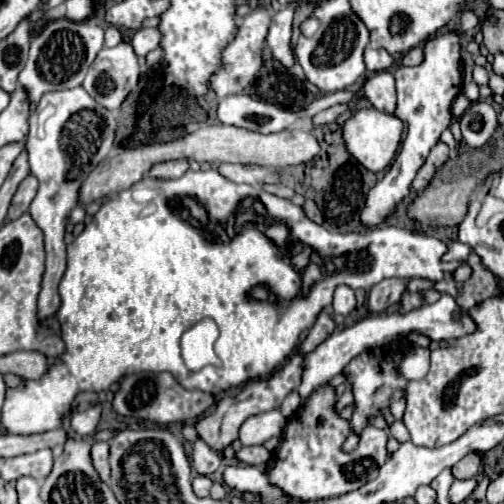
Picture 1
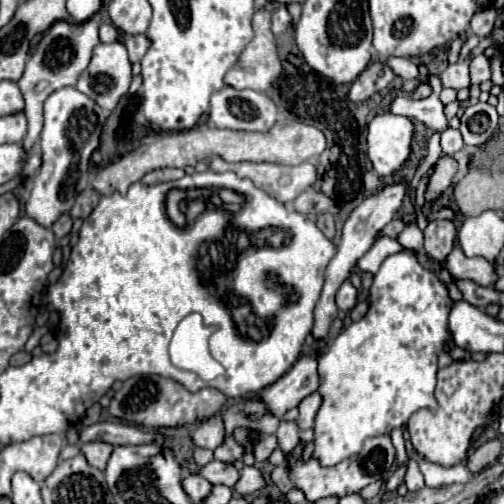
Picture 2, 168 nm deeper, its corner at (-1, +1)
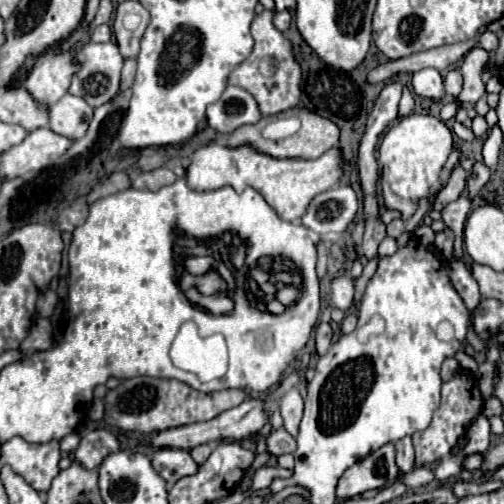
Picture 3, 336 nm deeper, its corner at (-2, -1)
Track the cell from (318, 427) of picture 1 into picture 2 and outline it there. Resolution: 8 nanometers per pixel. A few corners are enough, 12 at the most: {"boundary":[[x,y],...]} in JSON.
{"boundary":[[386,434],[366,440],[338,466],[286,456],[288,476],[306,500],[344,496],[392,472]]}

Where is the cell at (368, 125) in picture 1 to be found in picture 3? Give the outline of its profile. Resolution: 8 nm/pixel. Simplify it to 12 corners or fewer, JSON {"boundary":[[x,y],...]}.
{"boundary":[[431,114],[393,122],[379,146],[383,204],[409,220],[441,190],[453,150]]}

